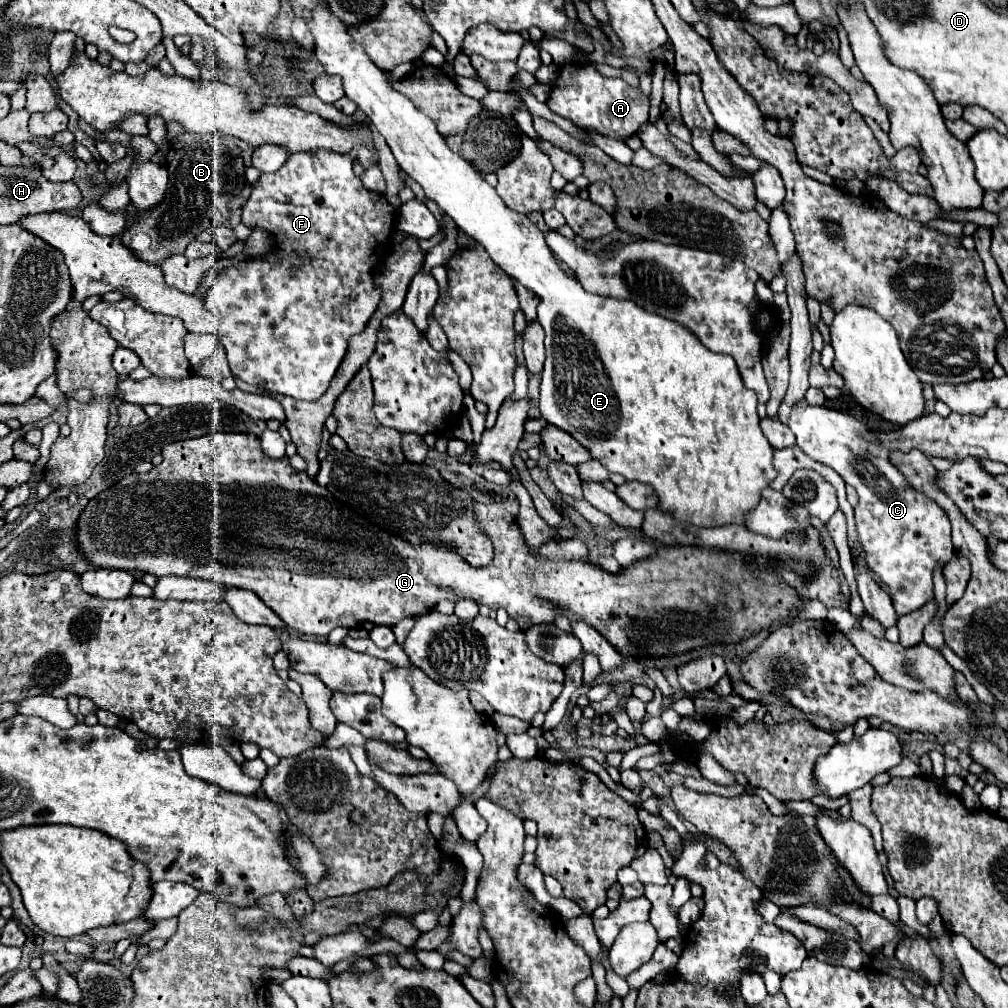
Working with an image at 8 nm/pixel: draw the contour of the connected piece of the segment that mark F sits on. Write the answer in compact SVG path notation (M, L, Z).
M314 150L314 152L291 154L279 170L272 172L272 174L262 174L260 176L260 180L254 184L254 190L252 190L250 198L246 200L246 204L242 208L242 224L252 228L252 230L260 228L260 230L270 232L274 236L274 240L276 240L276 250L280 252L282 262L280 264L268 264L266 260L251 258L220 270L214 284L212 284L212 288L206 294L204 304L206 304L208 310L218 310L222 314L222 324L220 324L220 330L218 330L218 338L226 348L232 374L236 378L244 380L246 384L258 386L258 388L274 392L274 394L286 394L286 396L292 396L292 398L298 398L298 400L310 400L310 402L318 400L322 394L326 394L326 390L330 386L330 380L334 378L334 374L336 374L336 370L338 370L338 366L340 366L340 362L344 358L344 352L348 348L348 338L364 330L368 318L372 316L372 312L376 310L376 306L380 302L380 290L372 282L372 272L376 268L378 258L382 256L382 246L390 244L390 232L394 230L394 214L396 214L396 210L394 210L394 206L390 206L390 202L384 196L364 188L364 184L352 172L352 160L354 158L350 154L336 154L332 150Z

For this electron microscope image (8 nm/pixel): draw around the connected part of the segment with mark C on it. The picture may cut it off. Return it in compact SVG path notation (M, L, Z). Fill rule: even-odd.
M802 400L792 410L788 428L794 432L796 444L804 454L808 454L810 458L814 458L820 464L830 466L832 470L836 470L842 476L842 480L846 484L856 488L860 502L854 508L854 516L856 516L856 530L858 530L858 536L864 546L866 562L872 568L872 572L878 574L878 578L888 586L896 614L904 616L904 614L910 614L914 610L922 608L924 604L928 604L932 600L934 570L938 566L944 568L946 562L954 556L954 546L952 546L952 538L950 538L952 526L950 526L946 512L932 498L928 498L926 494L916 490L904 478L904 474L890 462L890 458L888 458L890 452L884 450L884 446L880 446L880 442L872 442L870 440L872 432L854 416L844 414L840 410L824 408L824 406L810 406L806 400Z

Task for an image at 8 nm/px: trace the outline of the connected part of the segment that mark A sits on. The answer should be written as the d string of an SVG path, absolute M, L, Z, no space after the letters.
M592 64L580 66L574 72L558 74L558 80L552 86L548 108L562 118L572 120L586 132L596 132L606 138L628 138L638 132L642 124L648 122L650 100L642 90L632 90L620 78L602 76Z

